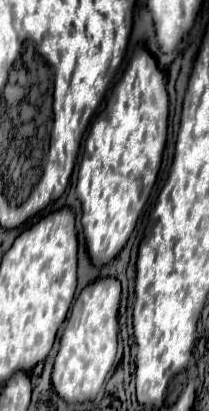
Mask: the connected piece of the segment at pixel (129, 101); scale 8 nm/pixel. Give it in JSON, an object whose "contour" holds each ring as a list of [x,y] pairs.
{"contour":[[[137,49],[109,101],[89,130],[79,165],[77,197],[83,205],[83,233],[93,265],[111,263],[129,241],[155,185],[167,139],[169,97],[165,75],[145,49]]]}

